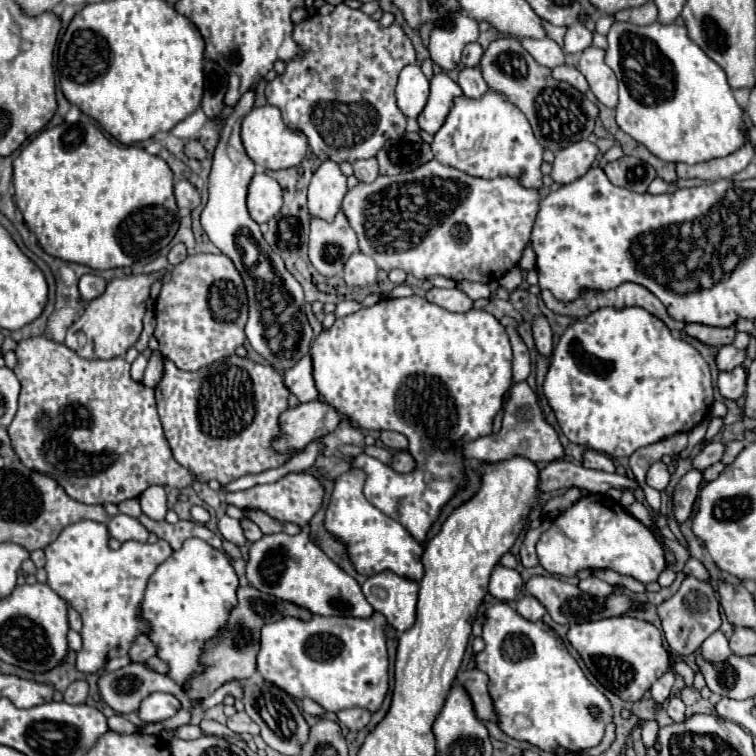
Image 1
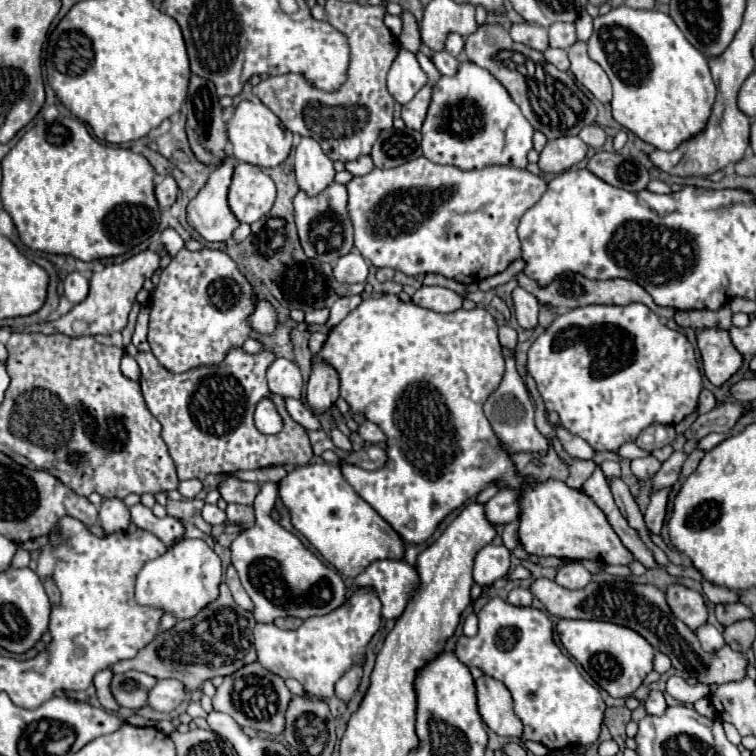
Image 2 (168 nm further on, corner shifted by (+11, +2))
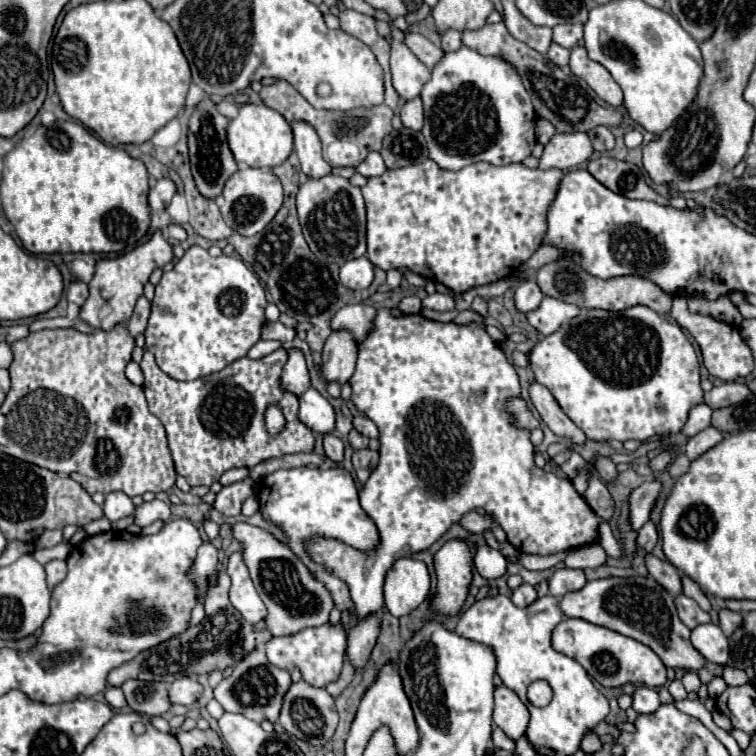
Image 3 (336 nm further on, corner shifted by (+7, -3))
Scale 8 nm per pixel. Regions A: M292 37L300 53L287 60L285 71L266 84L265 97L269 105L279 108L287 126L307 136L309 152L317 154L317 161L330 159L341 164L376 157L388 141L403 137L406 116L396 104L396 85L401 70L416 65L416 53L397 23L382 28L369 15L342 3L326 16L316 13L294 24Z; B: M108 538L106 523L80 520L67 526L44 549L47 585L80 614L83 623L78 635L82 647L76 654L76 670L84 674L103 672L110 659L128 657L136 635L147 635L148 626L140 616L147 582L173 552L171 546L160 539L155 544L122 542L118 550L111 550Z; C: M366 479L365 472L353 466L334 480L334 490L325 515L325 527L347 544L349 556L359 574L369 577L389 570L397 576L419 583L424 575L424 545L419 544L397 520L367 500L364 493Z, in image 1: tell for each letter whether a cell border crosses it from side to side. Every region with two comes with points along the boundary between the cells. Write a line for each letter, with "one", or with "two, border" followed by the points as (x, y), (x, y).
A: one
B: one
C: one

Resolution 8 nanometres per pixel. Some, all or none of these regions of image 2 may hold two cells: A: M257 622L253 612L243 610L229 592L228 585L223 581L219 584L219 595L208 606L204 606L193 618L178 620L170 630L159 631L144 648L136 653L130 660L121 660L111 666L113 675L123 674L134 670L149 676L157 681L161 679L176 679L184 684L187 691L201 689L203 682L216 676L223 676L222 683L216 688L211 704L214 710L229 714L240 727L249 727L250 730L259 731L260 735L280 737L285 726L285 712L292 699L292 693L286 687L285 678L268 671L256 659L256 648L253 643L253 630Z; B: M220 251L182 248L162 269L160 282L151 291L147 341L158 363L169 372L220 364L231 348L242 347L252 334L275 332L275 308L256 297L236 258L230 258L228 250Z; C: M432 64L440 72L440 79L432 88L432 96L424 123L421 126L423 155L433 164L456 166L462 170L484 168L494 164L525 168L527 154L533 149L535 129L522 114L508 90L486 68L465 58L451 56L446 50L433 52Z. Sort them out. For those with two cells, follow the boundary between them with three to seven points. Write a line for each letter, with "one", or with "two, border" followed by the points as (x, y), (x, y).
A: two, border (256, 661), (246, 663), (231, 674), (223, 676)
B: two, border (257, 298), (256, 304), (247, 318), (247, 322), (254, 333)
C: two, border (459, 58), (454, 74), (440, 75)

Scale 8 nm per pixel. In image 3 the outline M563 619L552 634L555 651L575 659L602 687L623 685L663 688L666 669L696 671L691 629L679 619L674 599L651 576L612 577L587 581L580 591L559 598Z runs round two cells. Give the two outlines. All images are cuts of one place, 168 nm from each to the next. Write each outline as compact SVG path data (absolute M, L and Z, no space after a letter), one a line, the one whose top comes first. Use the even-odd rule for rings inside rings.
M651 576L587 581L580 591L571 591L559 598L559 607L563 616L584 619L640 641L650 647L667 668L696 671L698 650L691 643L691 629L680 621L672 594Z
M563 616L552 634L552 646L558 653L578 661L588 676L598 681L602 687L615 689L632 684L659 689L663 688L667 681L667 667L650 647L607 627L588 623L584 619Z

